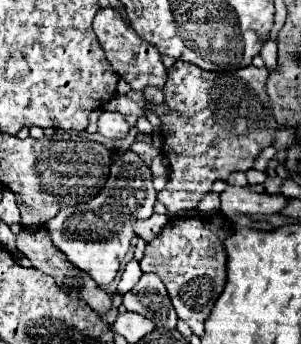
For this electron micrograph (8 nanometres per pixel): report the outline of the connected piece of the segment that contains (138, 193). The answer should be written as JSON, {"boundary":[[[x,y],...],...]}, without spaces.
{"boundary":[[[126,150],[110,166],[110,176],[106,186],[88,202],[70,208],[60,208],[60,212],[46,222],[46,230],[54,246],[80,270],[94,278],[98,286],[106,286],[116,278],[120,260],[130,248],[134,238],[134,226],[140,218],[150,218],[156,202],[156,190],[152,186],[152,172],[144,160]]]}

